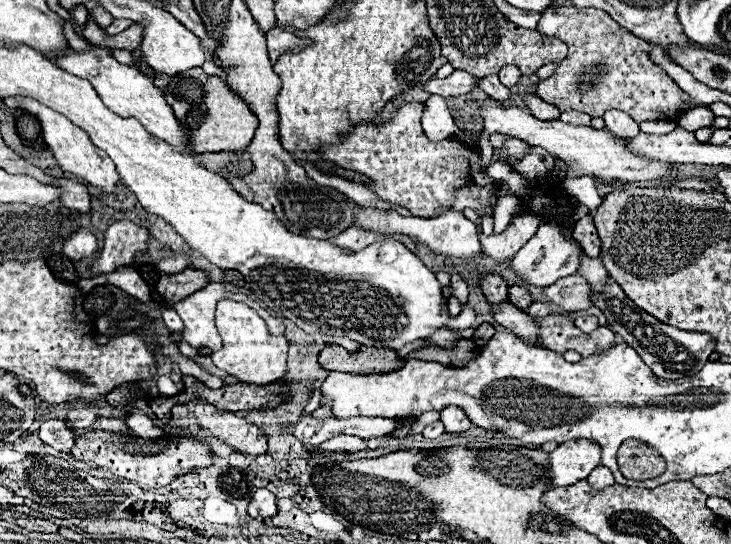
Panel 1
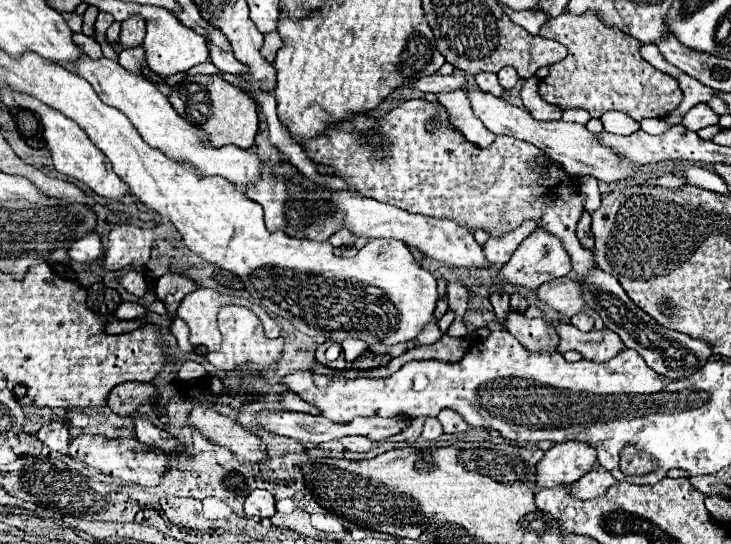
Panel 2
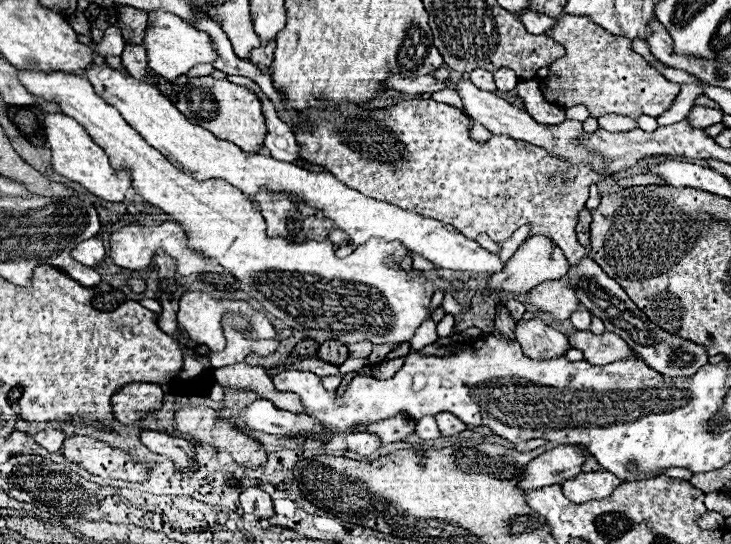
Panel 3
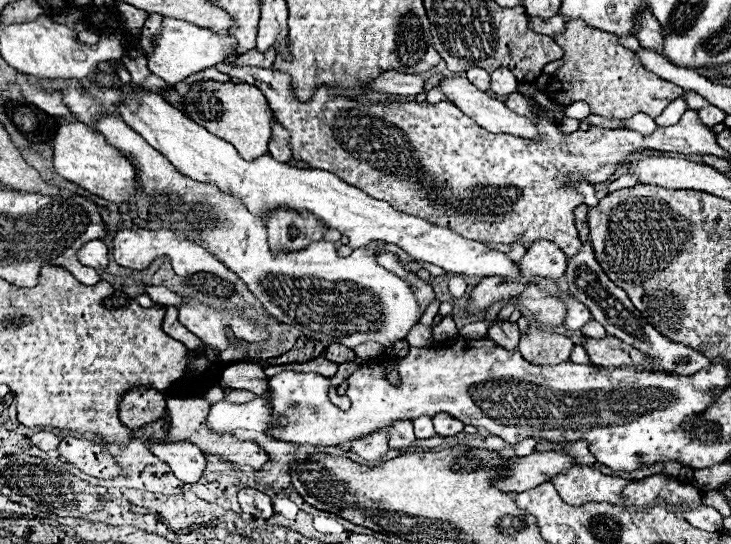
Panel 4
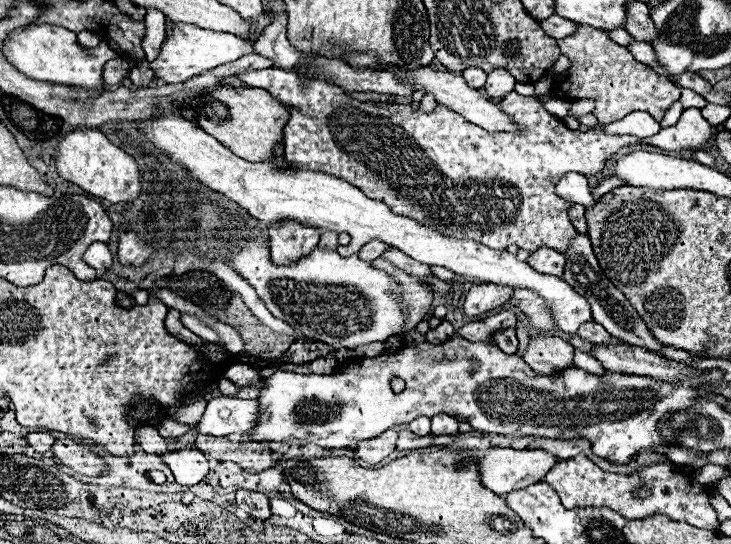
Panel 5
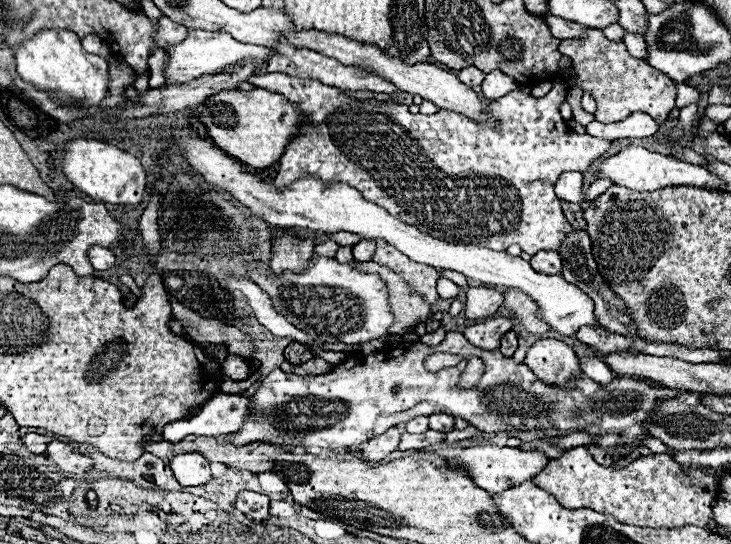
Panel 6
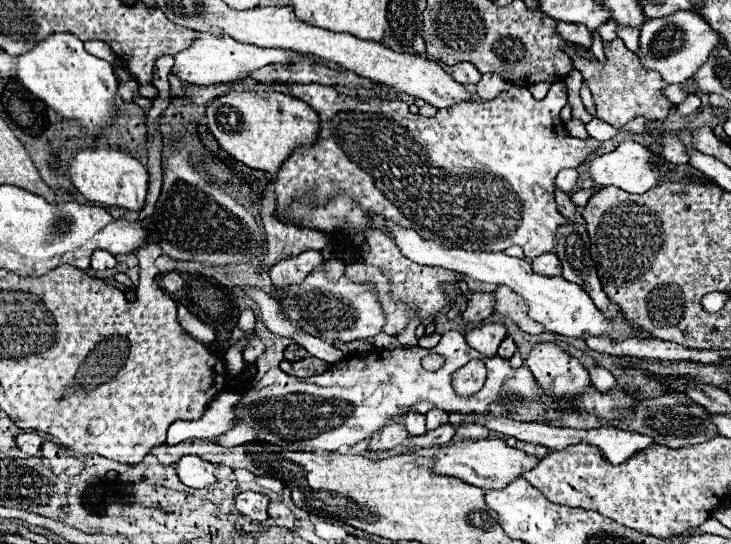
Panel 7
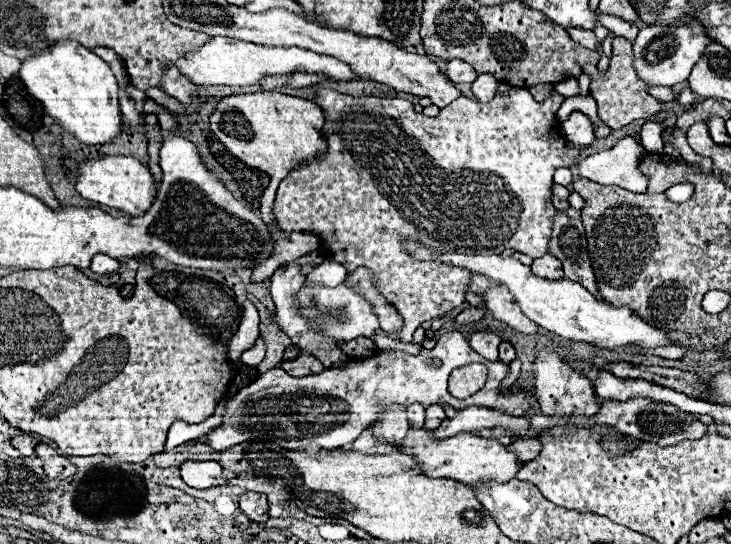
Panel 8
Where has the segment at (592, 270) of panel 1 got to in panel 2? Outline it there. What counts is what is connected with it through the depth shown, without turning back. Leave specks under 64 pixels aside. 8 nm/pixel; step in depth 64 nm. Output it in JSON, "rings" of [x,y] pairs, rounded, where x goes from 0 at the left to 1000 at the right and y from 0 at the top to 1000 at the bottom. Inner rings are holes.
{"rings":[[[555,184],[555,188],[550,188],[544,199],[534,202],[528,213],[512,217],[512,213],[506,213],[506,210],[482,210],[479,217],[473,217],[473,221],[468,221],[468,224],[451,228],[451,235],[446,235],[443,246],[430,250],[430,254],[424,254],[424,257],[416,257],[413,272],[416,272],[419,287],[421,287],[427,298],[432,298],[432,301],[446,301],[446,305],[457,309],[457,324],[468,327],[479,346],[490,349],[495,360],[514,364],[514,368],[520,368],[520,371],[531,371],[531,375],[536,375],[536,379],[553,382],[553,386],[558,386],[558,390],[580,393],[580,397],[588,397],[588,401],[624,404],[624,412],[640,419],[643,430],[648,430],[651,423],[665,423],[673,438],[687,438],[687,434],[692,434],[695,426],[700,426],[703,419],[709,419],[714,408],[731,404],[731,408],[736,412],[736,419],[750,423],[755,434],[761,434],[761,438],[769,445],[769,452],[774,456],[774,463],[777,463],[777,471],[780,471],[780,478],[782,478],[782,489],[785,489],[785,496],[788,496],[791,504],[799,507],[799,500],[804,500],[804,493],[807,493],[810,485],[815,485],[815,482],[810,478],[810,460],[796,456],[796,449],[791,445],[791,438],[788,438],[788,430],[785,430],[785,419],[788,419],[788,412],[791,412],[791,404],[793,404],[793,393],[799,390],[799,357],[793,353],[791,327],[780,324],[763,298],[755,298],[755,294],[750,294],[750,290],[744,290],[744,294],[741,294],[744,301],[739,305],[739,301],[736,301],[736,290],[744,287],[744,279],[741,279],[739,272],[733,272],[733,268],[728,268],[728,265],[722,265],[722,261],[706,257],[706,254],[681,250],[668,272],[654,272],[651,265],[640,261],[640,257],[635,254],[635,246],[616,224],[616,210],[613,210],[613,202],[610,202],[605,191],[585,188],[585,184]],[[594,221],[596,221],[596,239],[585,239],[585,224],[594,224]]]}

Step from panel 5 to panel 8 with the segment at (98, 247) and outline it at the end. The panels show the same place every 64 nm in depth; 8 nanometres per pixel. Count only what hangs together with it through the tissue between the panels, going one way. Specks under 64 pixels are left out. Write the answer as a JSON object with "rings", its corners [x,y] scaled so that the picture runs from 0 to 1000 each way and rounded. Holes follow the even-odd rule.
{"rings":[[[129,471],[123,493],[131,504],[156,504],[164,493],[164,482],[153,478],[150,471]]]}

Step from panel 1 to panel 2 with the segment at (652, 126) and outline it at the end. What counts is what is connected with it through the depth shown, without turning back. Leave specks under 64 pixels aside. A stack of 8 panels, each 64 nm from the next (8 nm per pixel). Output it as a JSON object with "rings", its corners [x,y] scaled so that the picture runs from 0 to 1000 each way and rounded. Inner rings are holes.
{"rings":[[[886,217],[886,221],[878,221],[878,224],[876,224],[876,235],[878,235],[881,243],[886,243],[886,246],[906,246],[906,243],[914,239],[917,232],[914,232],[911,224],[906,224],[906,221]]]}

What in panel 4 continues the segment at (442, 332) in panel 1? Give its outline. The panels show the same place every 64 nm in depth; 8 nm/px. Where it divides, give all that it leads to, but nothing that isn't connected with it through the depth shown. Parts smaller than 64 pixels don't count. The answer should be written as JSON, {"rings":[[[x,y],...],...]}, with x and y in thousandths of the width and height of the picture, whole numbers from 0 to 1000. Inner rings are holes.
{"rings":[[[569,596],[558,618],[555,618],[558,632],[561,636],[585,636],[591,629],[591,603],[585,599],[577,599],[577,596]]]}

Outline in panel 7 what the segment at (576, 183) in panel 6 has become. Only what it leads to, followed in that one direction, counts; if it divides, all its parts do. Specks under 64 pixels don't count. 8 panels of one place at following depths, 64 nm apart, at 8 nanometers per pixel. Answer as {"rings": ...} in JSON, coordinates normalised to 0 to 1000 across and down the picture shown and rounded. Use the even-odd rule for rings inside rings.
{"rings":[[[772,309],[763,316],[761,324],[761,346],[772,349],[774,357],[785,357],[788,353],[788,338],[791,338],[791,316],[782,309]]]}

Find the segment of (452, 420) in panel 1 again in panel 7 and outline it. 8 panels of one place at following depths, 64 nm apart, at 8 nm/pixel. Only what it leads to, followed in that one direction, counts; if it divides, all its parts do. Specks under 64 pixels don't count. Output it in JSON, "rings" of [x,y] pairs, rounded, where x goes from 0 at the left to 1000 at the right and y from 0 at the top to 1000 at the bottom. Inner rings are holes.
{"rings":[[[591,750],[583,761],[583,787],[585,790],[596,790],[602,779],[613,779],[613,757],[599,754],[599,750]]]}

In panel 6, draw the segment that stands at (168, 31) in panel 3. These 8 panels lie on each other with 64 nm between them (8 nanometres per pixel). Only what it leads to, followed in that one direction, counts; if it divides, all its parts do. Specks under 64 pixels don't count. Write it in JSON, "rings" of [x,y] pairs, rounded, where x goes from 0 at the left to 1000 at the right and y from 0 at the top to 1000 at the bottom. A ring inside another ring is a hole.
{"rings":[[[260,55],[260,66],[252,74],[252,81],[244,81],[241,88],[230,92],[233,118],[227,125],[227,151],[230,154],[252,154],[263,151],[268,143],[276,143],[279,136],[298,136],[312,121],[320,121],[331,110],[369,110],[378,96],[361,85],[347,85],[347,81],[334,81],[320,74],[315,63],[306,59],[282,59],[282,55]]]}

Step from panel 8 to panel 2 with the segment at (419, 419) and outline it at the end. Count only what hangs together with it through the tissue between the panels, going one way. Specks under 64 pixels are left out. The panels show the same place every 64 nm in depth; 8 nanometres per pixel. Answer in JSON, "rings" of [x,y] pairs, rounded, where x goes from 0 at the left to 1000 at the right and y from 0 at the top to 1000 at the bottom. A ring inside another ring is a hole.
{"rings":[[[583,768],[580,776],[580,787],[577,787],[577,805],[580,809],[599,809],[605,801],[605,787],[602,787],[602,776],[596,768]]]}

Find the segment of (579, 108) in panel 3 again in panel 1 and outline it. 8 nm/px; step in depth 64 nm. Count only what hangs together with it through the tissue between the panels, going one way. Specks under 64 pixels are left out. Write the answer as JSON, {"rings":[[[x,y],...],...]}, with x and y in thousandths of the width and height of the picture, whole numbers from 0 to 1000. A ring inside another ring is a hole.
{"rings":[[[774,202],[766,210],[766,221],[769,224],[782,224],[782,228],[799,228],[799,232],[807,232],[807,213],[802,206],[788,206],[788,202]]]}

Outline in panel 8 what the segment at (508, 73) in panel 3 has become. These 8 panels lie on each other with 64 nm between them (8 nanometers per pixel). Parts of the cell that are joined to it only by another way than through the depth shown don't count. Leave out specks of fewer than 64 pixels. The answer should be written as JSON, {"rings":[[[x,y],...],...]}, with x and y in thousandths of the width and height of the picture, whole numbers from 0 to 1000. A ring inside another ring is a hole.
{"rings":[[[657,136],[648,151],[646,151],[646,173],[654,188],[668,188],[679,176],[679,162],[684,158],[684,151],[673,140],[673,136]]]}

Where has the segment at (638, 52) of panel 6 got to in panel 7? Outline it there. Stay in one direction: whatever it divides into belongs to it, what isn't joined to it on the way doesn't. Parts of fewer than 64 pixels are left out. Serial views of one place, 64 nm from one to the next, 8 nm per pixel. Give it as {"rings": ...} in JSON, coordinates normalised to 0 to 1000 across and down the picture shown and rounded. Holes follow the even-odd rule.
{"rings":[[[845,44],[845,48],[843,48],[843,63],[845,63],[845,70],[854,74],[854,81],[856,81],[865,96],[870,96],[870,81],[873,81],[873,70],[876,70],[876,55],[873,55],[873,51]]]}

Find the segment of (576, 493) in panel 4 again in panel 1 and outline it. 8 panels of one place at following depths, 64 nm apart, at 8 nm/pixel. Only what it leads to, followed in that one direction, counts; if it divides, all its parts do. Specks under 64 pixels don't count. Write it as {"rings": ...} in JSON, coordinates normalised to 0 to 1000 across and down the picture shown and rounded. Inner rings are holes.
{"rings":[[[821,857],[821,860],[813,860],[813,864],[810,864],[810,871],[802,879],[802,886],[804,886],[807,901],[821,904],[821,901],[826,901],[829,893],[837,893],[837,890],[840,890],[840,879],[837,879],[837,868],[834,868],[832,860]]]}

